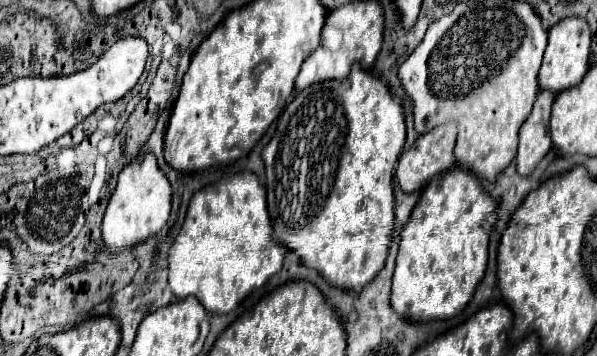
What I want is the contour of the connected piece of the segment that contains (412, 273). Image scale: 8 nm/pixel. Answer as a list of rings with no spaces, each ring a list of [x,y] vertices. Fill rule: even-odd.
[[[446,171],[434,179],[420,195],[410,221],[400,233],[400,251],[392,277],[392,307],[410,321],[450,319],[460,313],[472,299],[476,285],[482,281],[488,261],[488,239],[498,219],[496,201],[482,189],[472,171]]]

